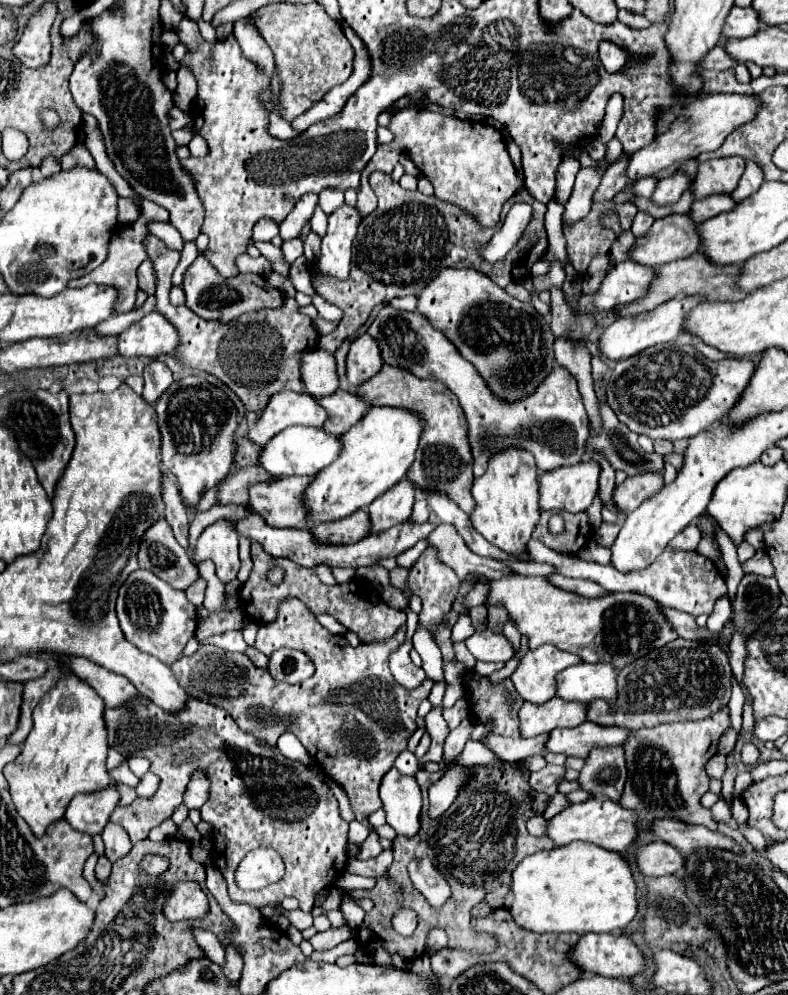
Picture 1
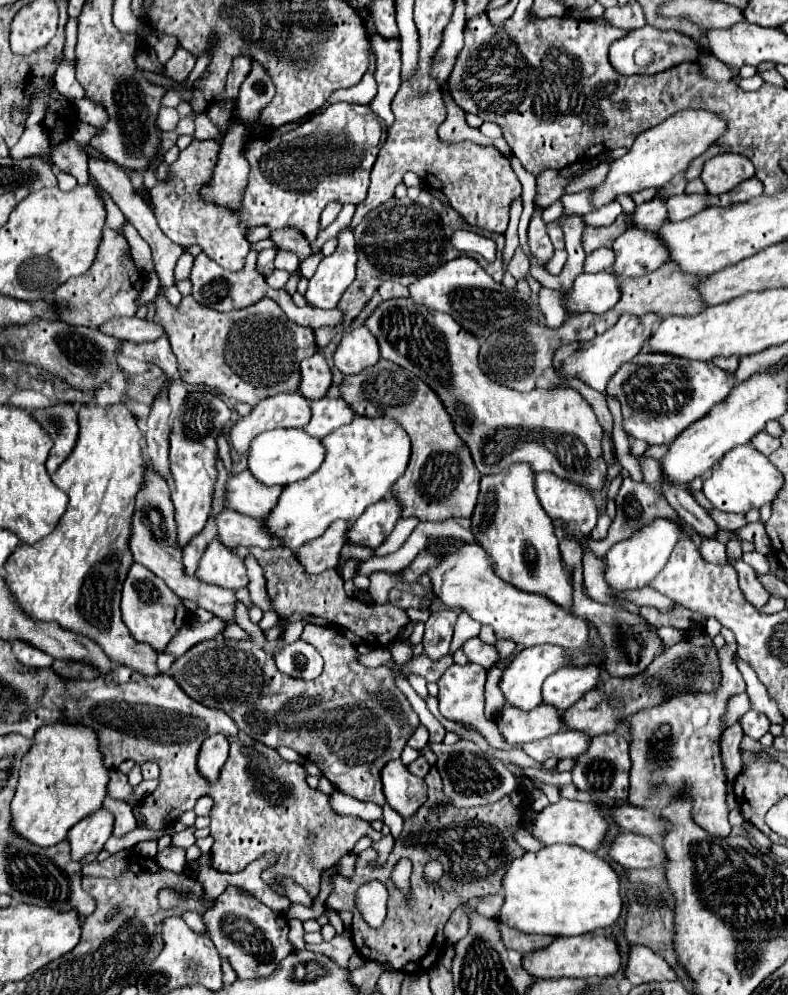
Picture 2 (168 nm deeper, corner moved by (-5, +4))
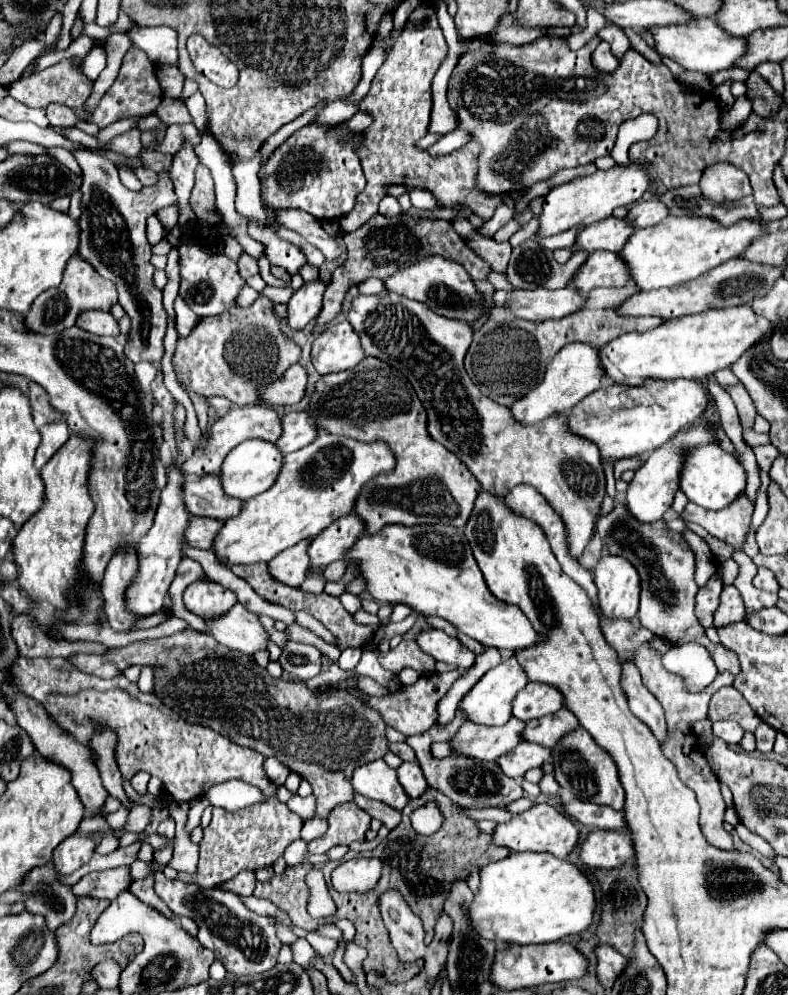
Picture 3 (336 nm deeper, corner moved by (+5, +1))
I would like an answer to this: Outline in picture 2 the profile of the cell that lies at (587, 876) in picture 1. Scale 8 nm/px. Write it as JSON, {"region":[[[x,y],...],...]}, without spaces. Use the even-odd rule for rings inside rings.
{"region":[[[553,844],[513,860],[503,878],[505,904],[499,922],[527,934],[579,936],[613,926],[623,910],[617,872],[595,852]]]}

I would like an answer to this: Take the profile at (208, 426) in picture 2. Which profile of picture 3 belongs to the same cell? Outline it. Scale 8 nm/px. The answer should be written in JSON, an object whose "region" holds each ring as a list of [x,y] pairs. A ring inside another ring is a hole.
{"region":[[[171,467],[169,471],[169,483],[161,493],[161,503],[157,507],[153,527],[143,535],[143,539],[137,545],[137,555],[139,555],[139,569],[133,579],[133,583],[125,591],[125,603],[127,611],[137,615],[137,617],[149,617],[157,613],[165,601],[167,601],[167,591],[169,585],[175,577],[177,565],[183,559],[181,547],[183,547],[183,531],[189,523],[189,513],[185,511],[183,505],[183,475],[177,471],[177,467]]]}

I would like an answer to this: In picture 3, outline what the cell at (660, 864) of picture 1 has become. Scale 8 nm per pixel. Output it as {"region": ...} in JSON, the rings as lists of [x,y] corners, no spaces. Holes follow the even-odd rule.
{"region":[[[597,829],[587,835],[581,845],[579,859],[587,867],[615,869],[623,867],[633,857],[633,841],[629,833],[617,833],[607,829]]]}

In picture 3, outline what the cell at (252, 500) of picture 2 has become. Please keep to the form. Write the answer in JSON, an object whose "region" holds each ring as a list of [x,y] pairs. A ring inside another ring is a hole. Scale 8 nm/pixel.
{"region":[[[205,475],[199,481],[183,483],[183,501],[189,515],[213,517],[225,521],[241,511],[243,501],[227,497],[221,489],[221,481],[215,475]]]}

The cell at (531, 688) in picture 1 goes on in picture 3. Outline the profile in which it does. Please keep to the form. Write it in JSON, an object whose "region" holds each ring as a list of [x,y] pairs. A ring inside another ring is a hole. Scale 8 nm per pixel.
{"region":[[[511,655],[501,665],[493,667],[491,671],[487,671],[477,681],[477,685],[463,697],[461,709],[465,713],[465,721],[479,723],[479,725],[503,725],[503,723],[507,723],[511,719],[511,701],[527,683],[529,681],[527,681],[525,671],[517,663],[517,659]]]}

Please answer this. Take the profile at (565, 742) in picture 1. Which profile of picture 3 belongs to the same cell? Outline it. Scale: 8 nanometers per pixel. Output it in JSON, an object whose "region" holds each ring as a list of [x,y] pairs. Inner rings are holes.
{"region":[[[519,743],[515,749],[511,749],[507,755],[499,757],[495,763],[501,767],[501,771],[511,777],[523,777],[529,769],[541,767],[545,761],[551,759],[551,751],[547,747],[539,747],[535,743]]]}

